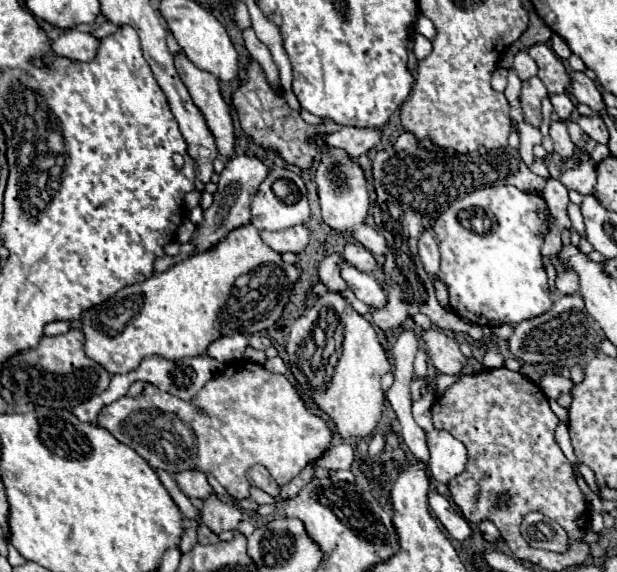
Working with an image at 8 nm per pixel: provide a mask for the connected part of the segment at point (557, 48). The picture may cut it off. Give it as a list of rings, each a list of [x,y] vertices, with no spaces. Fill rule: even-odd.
[[[554,34],[550,40],[552,40],[552,48],[554,48],[554,52],[556,52],[560,58],[564,58],[564,60],[566,60],[566,58],[572,54],[572,52],[570,52],[570,48],[568,48],[568,44],[566,44],[558,34]]]

